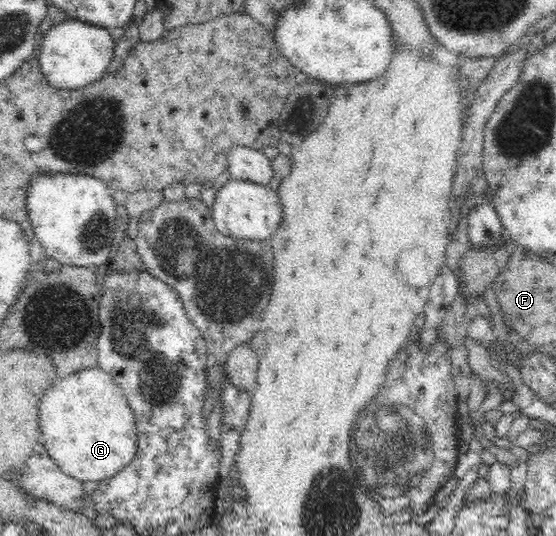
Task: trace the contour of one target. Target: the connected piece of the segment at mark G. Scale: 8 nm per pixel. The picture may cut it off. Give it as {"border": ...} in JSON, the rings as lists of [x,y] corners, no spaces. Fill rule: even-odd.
{"border":[[[98,365],[57,378],[39,404],[41,441],[63,473],[81,481],[113,478],[137,452],[136,418],[121,387]]]}

